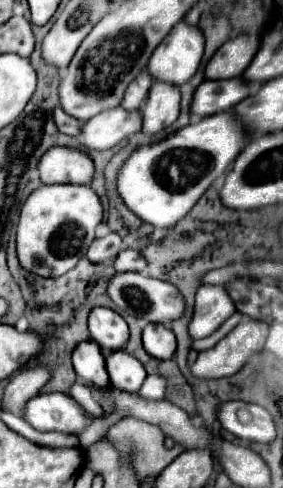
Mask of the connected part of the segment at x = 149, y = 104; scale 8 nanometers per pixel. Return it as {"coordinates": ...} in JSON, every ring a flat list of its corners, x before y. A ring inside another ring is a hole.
{"coordinates":[[154,81,142,107,142,133,156,135,170,127,180,113,180,93,174,85]]}

